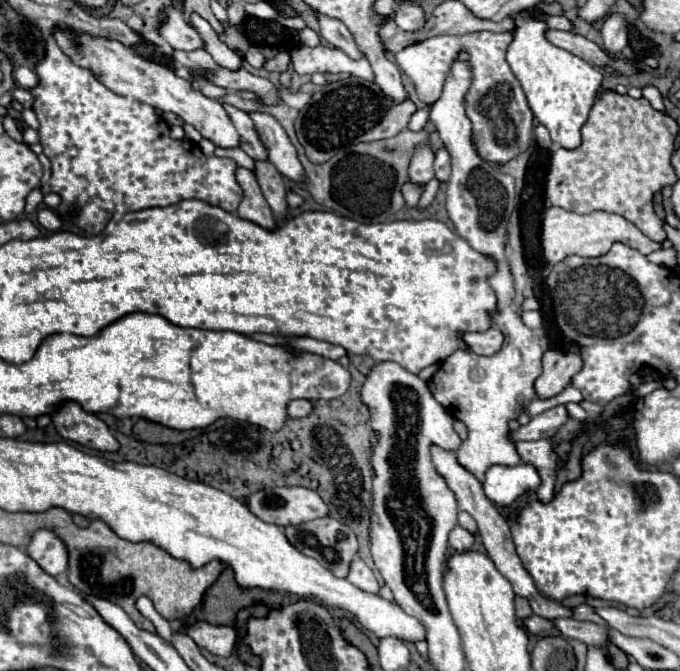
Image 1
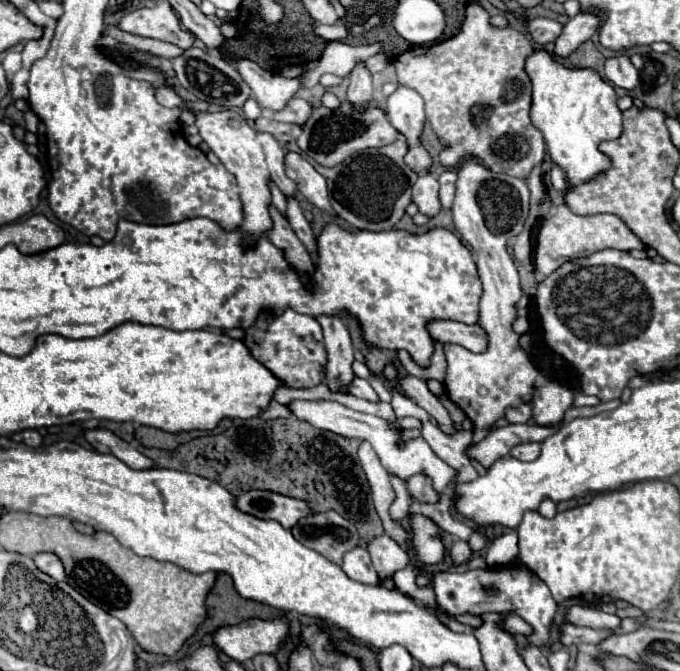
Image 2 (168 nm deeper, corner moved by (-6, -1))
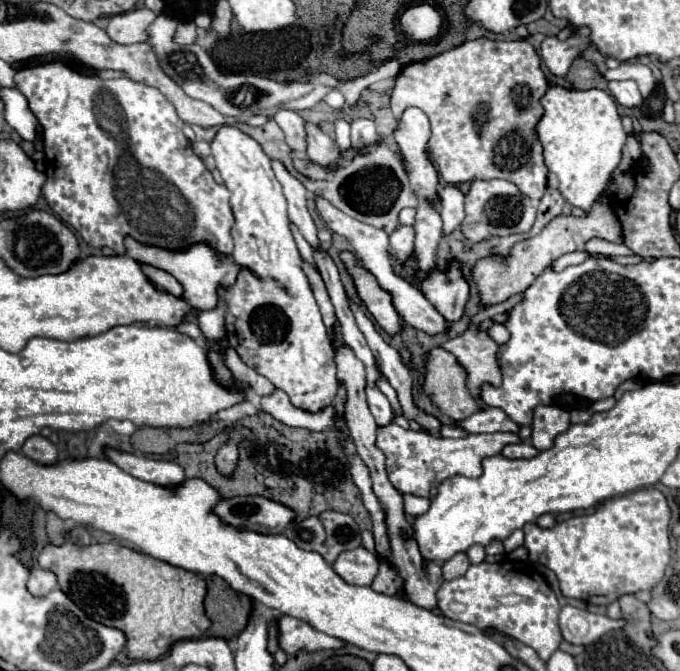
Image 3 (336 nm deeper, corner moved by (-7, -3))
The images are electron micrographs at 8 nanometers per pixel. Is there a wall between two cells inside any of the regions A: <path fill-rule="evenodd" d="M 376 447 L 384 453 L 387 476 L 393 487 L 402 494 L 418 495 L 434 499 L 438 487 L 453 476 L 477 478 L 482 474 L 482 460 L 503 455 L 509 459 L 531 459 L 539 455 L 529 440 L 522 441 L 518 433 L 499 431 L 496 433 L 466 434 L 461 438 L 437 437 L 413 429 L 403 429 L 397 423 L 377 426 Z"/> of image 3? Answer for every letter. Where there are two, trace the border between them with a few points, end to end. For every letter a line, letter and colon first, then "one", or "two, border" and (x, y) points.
A: two, border (523, 441), (507, 444), (500, 451), (500, 454)

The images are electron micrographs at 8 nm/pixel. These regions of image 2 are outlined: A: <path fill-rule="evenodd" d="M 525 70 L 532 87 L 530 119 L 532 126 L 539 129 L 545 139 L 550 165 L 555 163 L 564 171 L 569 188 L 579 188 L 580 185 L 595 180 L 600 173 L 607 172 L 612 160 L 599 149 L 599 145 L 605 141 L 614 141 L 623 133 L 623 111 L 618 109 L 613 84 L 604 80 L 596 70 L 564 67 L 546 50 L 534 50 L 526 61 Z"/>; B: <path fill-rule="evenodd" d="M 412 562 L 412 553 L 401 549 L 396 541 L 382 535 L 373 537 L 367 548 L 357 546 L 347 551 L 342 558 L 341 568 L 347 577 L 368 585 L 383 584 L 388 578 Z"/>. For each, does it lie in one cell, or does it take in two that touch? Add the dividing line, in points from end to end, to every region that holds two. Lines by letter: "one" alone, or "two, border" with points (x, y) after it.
A: one
B: two, border (367, 548), (373, 566), (379, 583)

